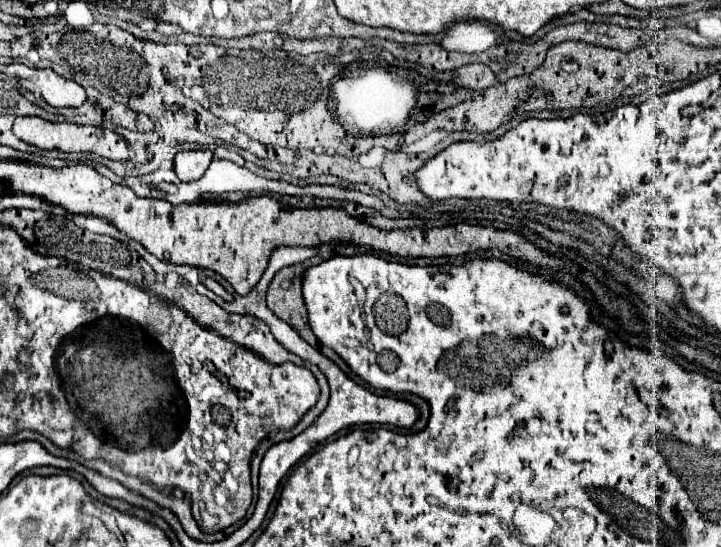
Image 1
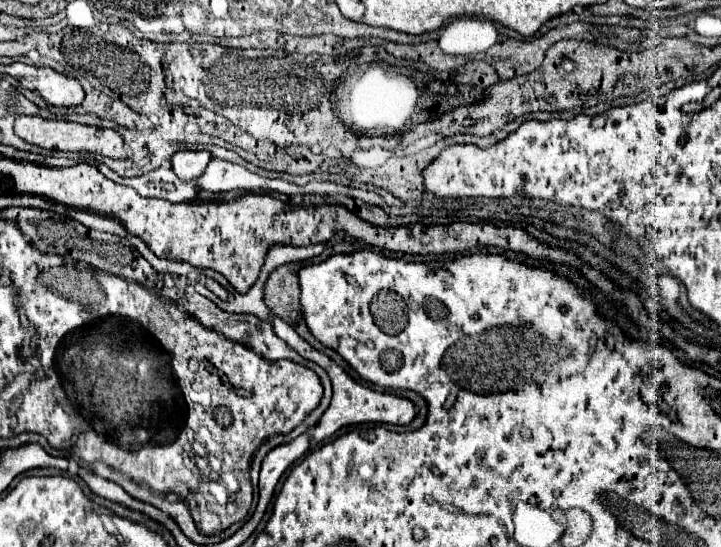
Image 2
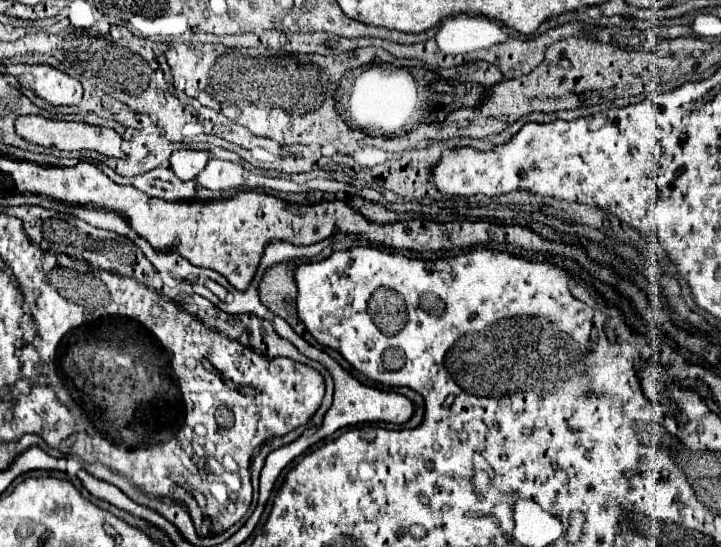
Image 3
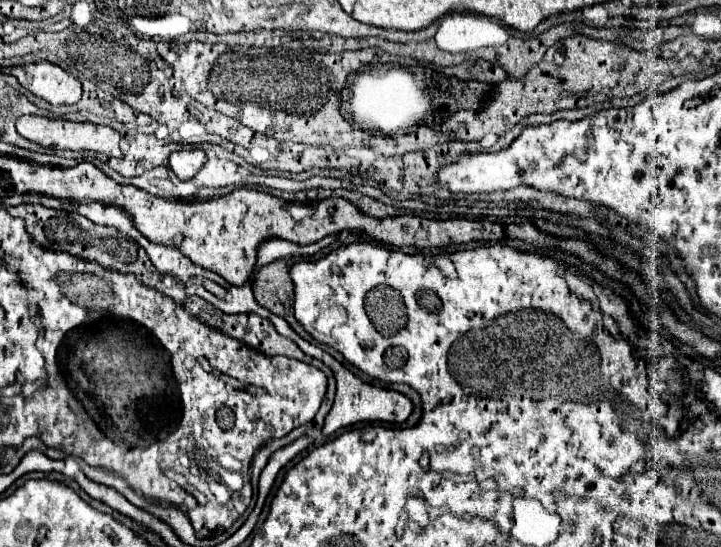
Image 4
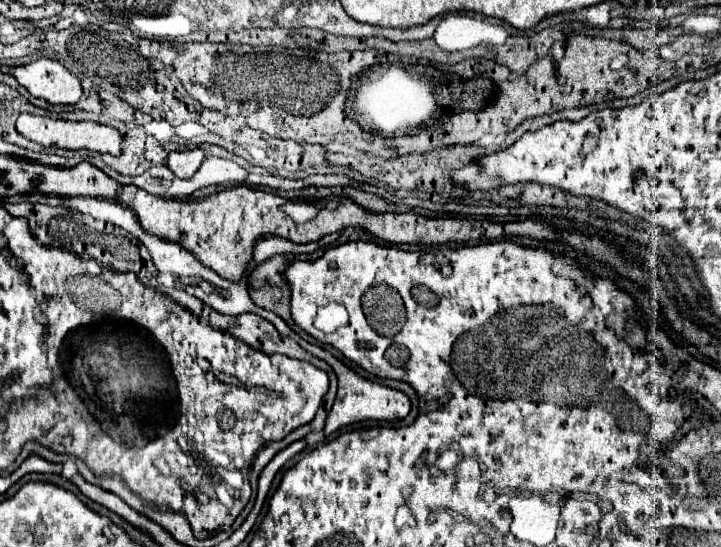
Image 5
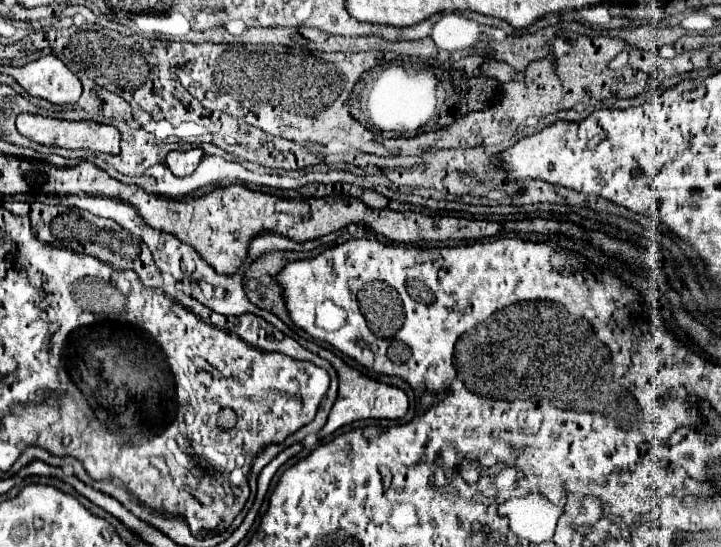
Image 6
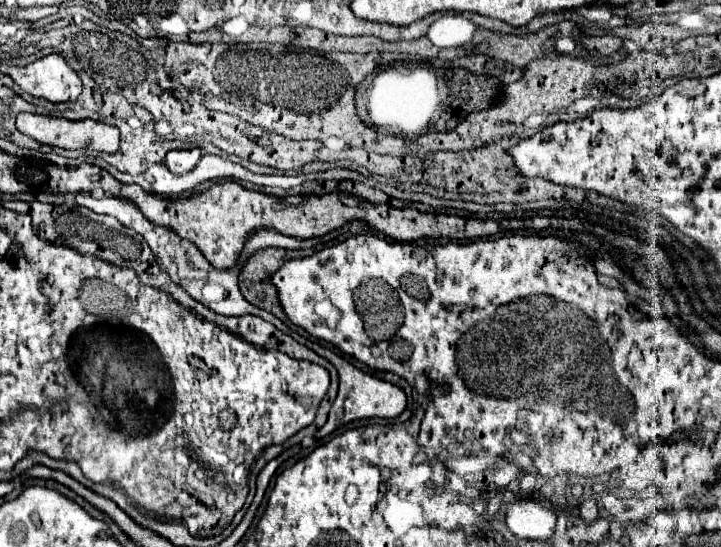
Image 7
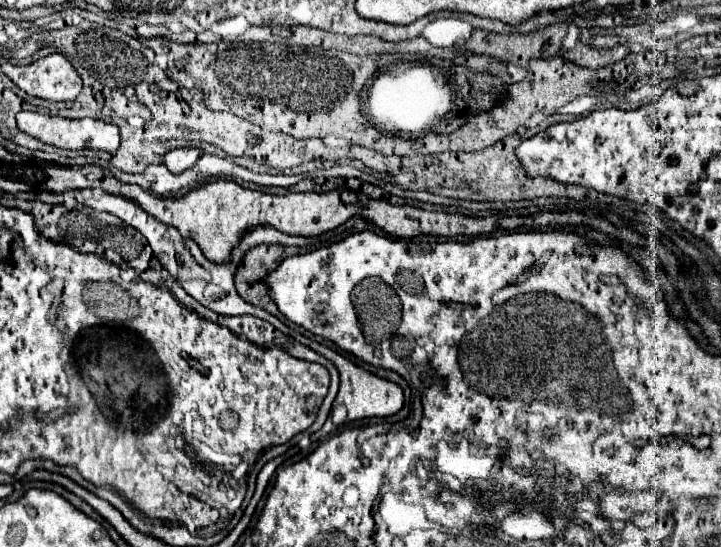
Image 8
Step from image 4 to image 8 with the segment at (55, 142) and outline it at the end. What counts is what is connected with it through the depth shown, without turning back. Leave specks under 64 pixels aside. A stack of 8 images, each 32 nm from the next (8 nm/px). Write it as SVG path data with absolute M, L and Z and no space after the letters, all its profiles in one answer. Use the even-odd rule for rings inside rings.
M20 112L18 114L18 128L46 144L52 144L56 148L68 148L68 150L82 150L82 148L92 148L92 150L106 150L106 152L116 152L120 146L120 130L116 124L108 124L102 120L94 118L80 118L80 120L68 120L60 116L48 116L48 114L38 114L38 112Z

